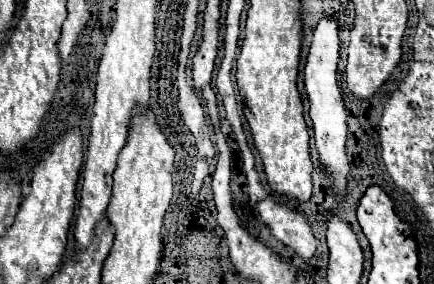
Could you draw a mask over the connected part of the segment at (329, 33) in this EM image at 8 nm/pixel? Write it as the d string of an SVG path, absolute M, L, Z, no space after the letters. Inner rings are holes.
M323 18L313 32L313 44L305 64L305 90L309 98L309 116L313 122L319 162L325 166L329 178L333 180L333 188L337 190L335 196L343 198L349 174L349 160L345 154L347 112L341 98L341 88L337 84L337 62L339 62L339 22L335 18Z

